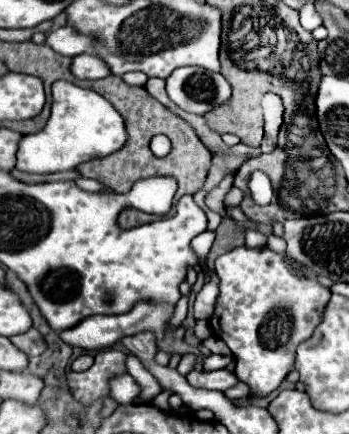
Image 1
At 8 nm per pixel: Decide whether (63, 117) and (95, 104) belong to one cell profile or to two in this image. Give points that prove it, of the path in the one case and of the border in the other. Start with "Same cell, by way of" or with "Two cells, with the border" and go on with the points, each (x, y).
Same cell, by way of (81, 117)

